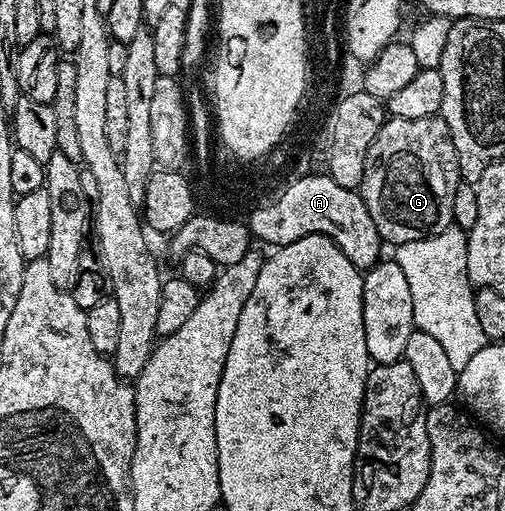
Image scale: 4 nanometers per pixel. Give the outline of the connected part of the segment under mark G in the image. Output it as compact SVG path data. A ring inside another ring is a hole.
M432 114L430 116L422 116L421 118L409 118L408 120L384 119L381 130L377 134L377 138L373 138L373 142L369 146L369 154L365 158L365 174L363 175L363 183L361 185L361 195L365 202L365 210L369 210L369 218L373 218L373 226L377 226L380 237L386 243L388 240L391 246L416 244L422 240L431 240L437 234L441 234L441 230L445 230L447 224L452 223L453 186L460 175L459 167L455 161L455 152L451 149L451 140L447 137L443 121L439 119L438 115Z

